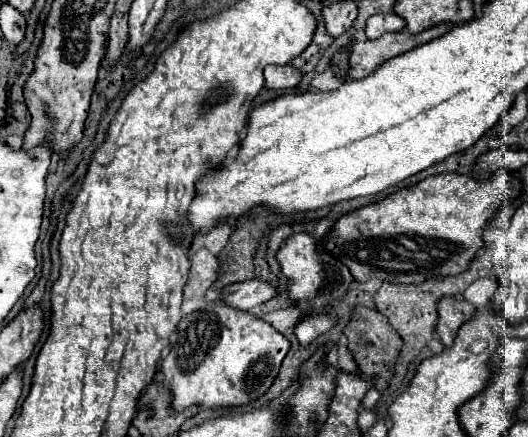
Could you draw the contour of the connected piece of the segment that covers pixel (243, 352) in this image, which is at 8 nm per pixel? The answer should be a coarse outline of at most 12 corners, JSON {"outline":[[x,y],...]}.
{"outline":[[224,303],[184,317],[162,359],[172,409],[242,407],[290,341]]}

